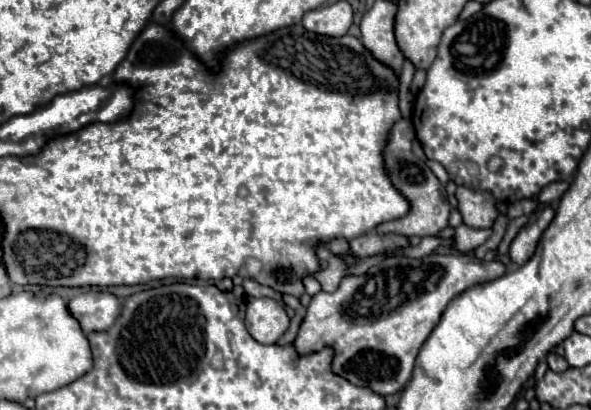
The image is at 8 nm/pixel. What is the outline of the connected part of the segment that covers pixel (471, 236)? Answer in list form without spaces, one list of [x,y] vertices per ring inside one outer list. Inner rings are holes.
[[[459,225],[459,233],[453,233],[453,247],[461,253],[469,253],[477,249],[481,243],[485,243],[489,235],[491,235],[491,229],[471,229],[471,227]]]

